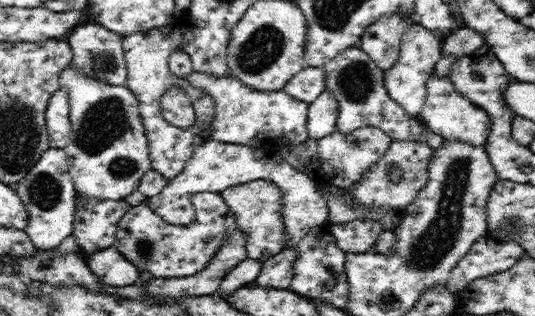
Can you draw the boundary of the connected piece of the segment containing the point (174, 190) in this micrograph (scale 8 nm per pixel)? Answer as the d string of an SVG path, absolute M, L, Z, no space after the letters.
M208 137L198 143L184 171L168 181L167 188L157 196L147 198L143 202L161 216L165 222L174 225L188 226L194 216L193 199L201 193L220 192L231 187L258 179L270 180L285 191L286 211L285 224L290 234L288 246L297 247L302 238L312 228L328 223L328 207L326 201L318 193L318 186L306 173L297 170L279 151L272 149L256 149L244 145L232 145Z

